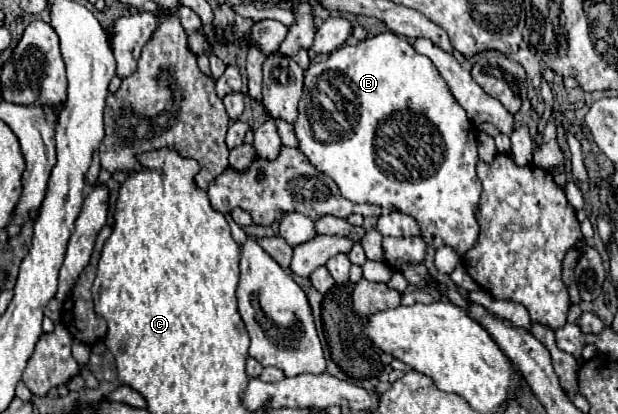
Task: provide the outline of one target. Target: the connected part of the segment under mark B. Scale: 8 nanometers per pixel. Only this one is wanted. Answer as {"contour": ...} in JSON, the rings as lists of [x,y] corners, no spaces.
{"contour":[[[386,31],[386,33],[380,33],[376,37],[368,37],[368,39],[360,41],[358,45],[342,45],[340,49],[332,51],[326,59],[310,63],[306,77],[304,77],[304,93],[300,97],[298,119],[294,121],[294,133],[298,137],[298,149],[308,157],[308,161],[318,171],[322,171],[324,175],[328,175],[336,181],[336,185],[340,187],[340,193],[348,201],[352,201],[352,203],[376,203],[382,207],[396,207],[398,211],[412,215],[422,229],[424,241],[436,249],[442,245],[448,245],[448,247],[456,249],[460,255],[464,255],[472,247],[472,243],[476,241],[478,223],[476,223],[474,211],[478,205],[482,185],[476,177],[478,153],[476,153],[476,141],[474,141],[474,127],[472,127],[470,119],[466,117],[464,109],[460,105],[456,105],[456,101],[452,101],[452,95],[448,93],[448,87],[444,85],[444,81],[436,73],[436,67],[432,65],[432,61],[424,55],[418,55],[404,37]]]}

